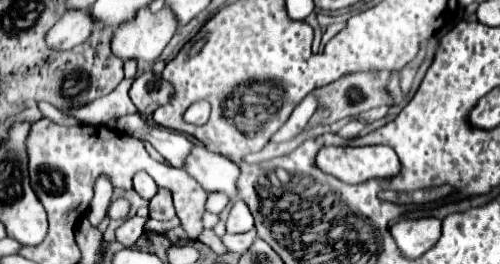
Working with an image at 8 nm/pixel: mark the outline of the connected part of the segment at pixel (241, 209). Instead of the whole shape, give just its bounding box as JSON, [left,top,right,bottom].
[226,201,254,233]

